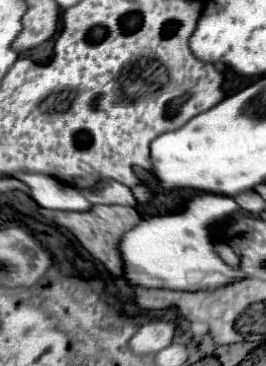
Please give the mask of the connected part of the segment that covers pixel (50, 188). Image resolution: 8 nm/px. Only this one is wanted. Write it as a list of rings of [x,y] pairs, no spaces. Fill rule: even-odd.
[[[18,173],[20,179],[30,189],[30,197],[46,209],[58,211],[87,211],[92,205],[73,186],[62,185],[44,173]]]

